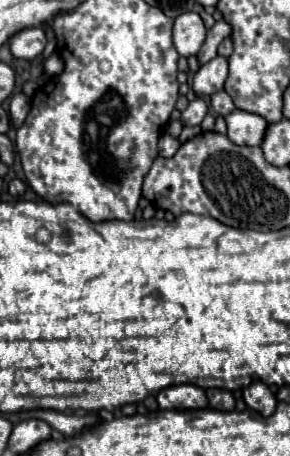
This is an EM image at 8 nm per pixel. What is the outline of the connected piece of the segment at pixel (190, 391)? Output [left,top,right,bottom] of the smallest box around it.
[156,385,205,410]

